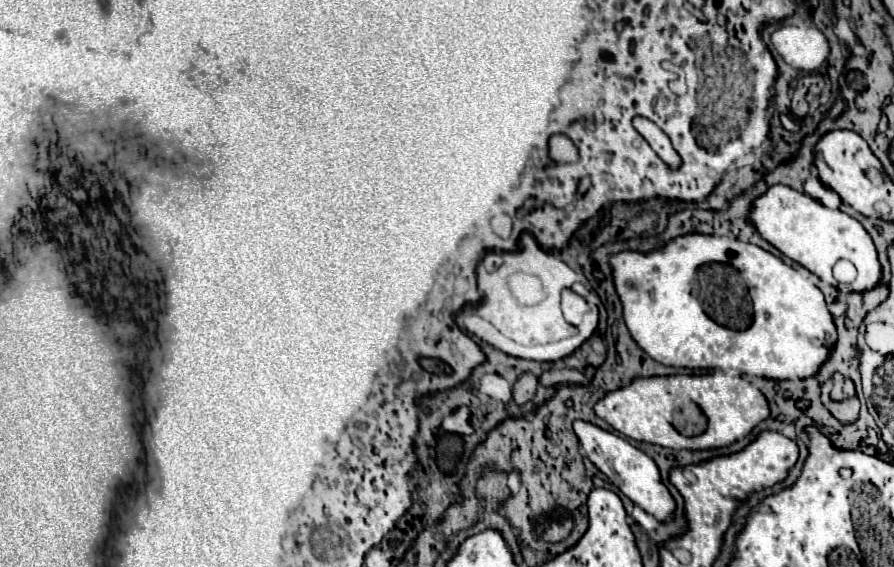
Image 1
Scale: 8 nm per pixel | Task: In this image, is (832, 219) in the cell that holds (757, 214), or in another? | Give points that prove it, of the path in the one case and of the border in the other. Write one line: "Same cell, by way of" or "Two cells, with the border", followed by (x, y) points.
Same cell, by way of (795, 236)

